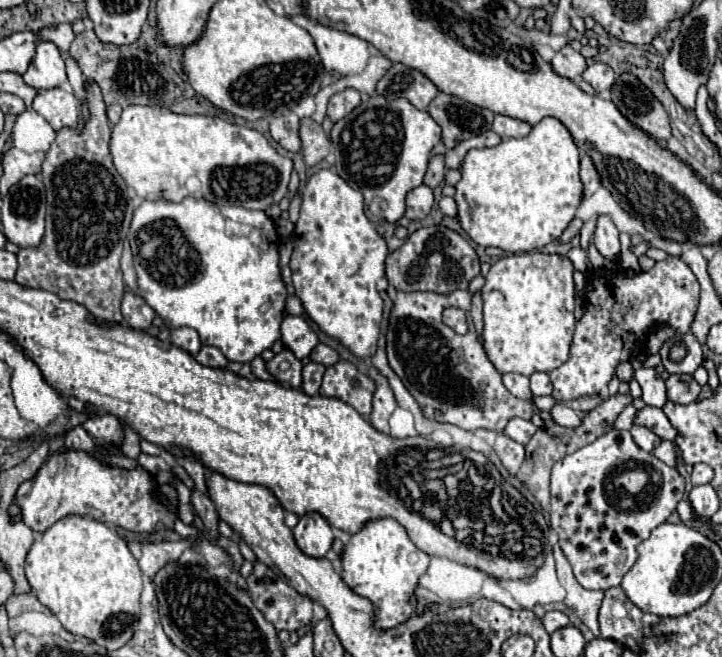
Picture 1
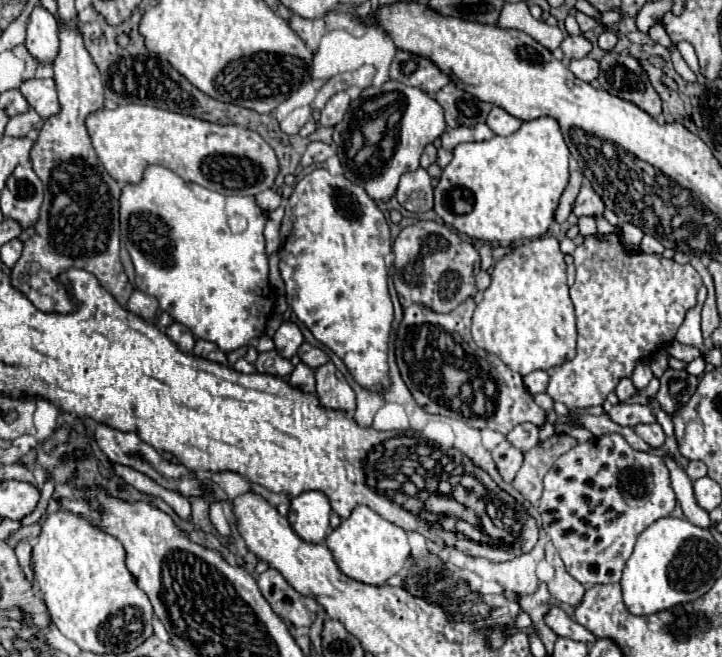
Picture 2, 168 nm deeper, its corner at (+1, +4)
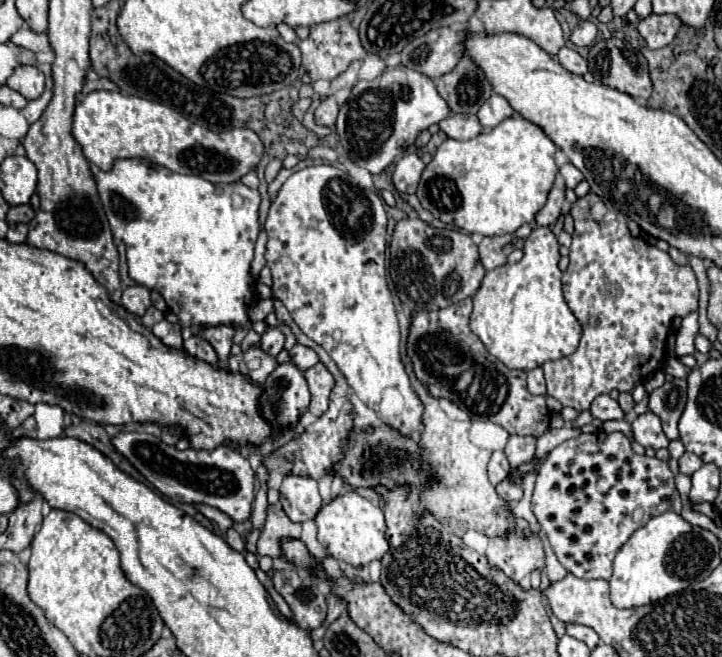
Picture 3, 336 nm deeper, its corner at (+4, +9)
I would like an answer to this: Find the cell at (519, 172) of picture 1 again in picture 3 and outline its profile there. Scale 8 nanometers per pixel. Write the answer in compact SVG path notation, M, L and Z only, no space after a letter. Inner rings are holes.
M515 115L473 139L467 141L445 139L437 147L431 163L425 165L415 195L419 197L423 209L427 209L435 219L451 223L467 233L481 233L481 235L515 233L523 223L533 223L537 211L547 201L547 193L559 171L553 159L555 149L557 149L555 143L543 133L541 127Z

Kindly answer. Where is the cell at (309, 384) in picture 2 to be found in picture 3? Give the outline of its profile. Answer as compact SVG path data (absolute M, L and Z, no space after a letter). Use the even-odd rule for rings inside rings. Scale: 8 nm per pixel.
M291 363L277 365L275 371L271 371L263 383L263 389L259 395L259 415L273 427L275 435L289 437L291 433L297 431L295 427L299 425L307 407L309 407L309 387L303 373Z

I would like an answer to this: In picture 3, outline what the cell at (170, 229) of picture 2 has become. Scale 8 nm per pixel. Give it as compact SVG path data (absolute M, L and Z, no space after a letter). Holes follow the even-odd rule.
M117 159L113 163L113 167L109 171L93 171L97 189L99 189L99 199L103 205L103 211L107 213L113 237L121 239L127 247L127 265L129 265L129 277L151 289L151 291L159 291L167 303L167 307L179 317L181 325L187 327L195 327L195 325L221 325L221 323L237 323L239 327L243 327L249 317L247 317L247 309L257 301L257 293L255 293L255 279L249 275L249 265L253 261L253 247L255 247L255 239L261 231L261 223L259 223L259 191L257 189L249 189L247 185L243 185L241 181L235 185L215 185L211 181L205 181L201 177L195 175L181 175L181 173L171 173L165 167L155 167L155 165L147 165L141 163L139 159Z

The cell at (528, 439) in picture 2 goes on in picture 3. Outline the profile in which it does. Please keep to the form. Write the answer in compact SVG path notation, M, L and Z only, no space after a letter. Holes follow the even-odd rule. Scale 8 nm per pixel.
M511 435L509 437L509 443L505 447L505 455L507 455L507 461L511 465L511 473L507 479L519 483L519 473L517 469L523 465L523 463L529 463L533 459L533 453L535 453L535 437L521 437L521 435Z

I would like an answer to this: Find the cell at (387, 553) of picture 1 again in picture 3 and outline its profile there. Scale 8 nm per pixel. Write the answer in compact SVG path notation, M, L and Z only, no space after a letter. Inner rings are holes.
M353 489L323 505L315 517L315 525L317 525L317 539L323 545L323 549L327 549L327 553L337 561L353 567L363 567L369 565L373 559L381 559L389 549L389 543L385 539L387 525L381 507L363 499Z

